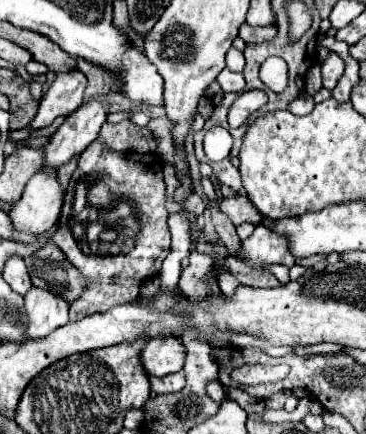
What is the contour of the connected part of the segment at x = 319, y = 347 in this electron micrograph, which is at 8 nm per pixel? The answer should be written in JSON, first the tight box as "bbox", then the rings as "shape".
{"bbox":[293,343,343,355],"shape":[[[317,343],[317,345],[307,345],[307,347],[293,347],[293,351],[297,355],[311,355],[311,353],[335,353],[335,351],[341,351],[343,347],[341,345],[333,345],[333,343]]]}

